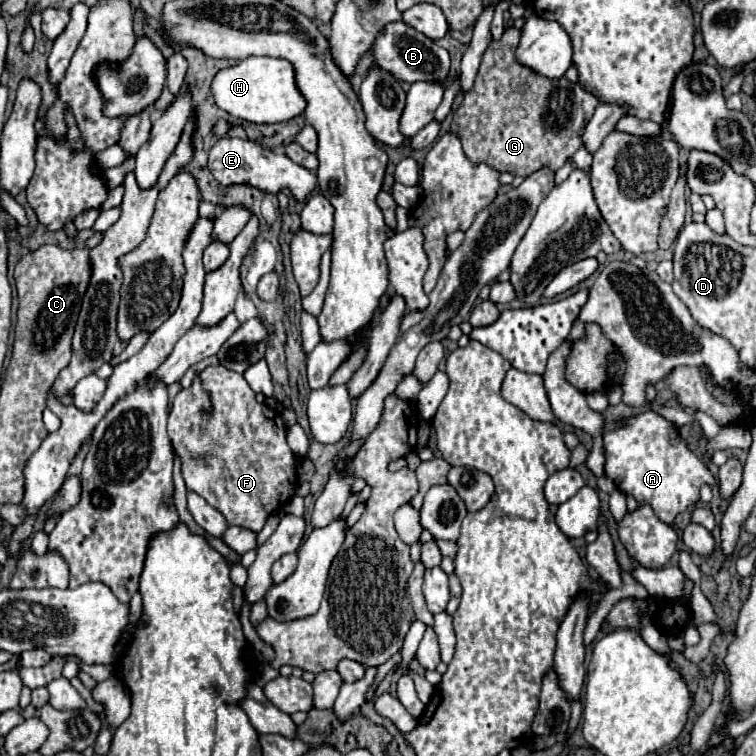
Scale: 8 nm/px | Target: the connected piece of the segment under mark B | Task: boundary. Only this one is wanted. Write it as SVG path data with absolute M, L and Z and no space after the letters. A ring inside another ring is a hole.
M393 21L385 25L385 29L377 35L377 41L373 41L371 53L373 53L373 63L377 67L385 69L387 73L393 73L393 77L405 83L415 83L415 81L445 83L449 75L449 63L451 63L449 53L429 37L419 33L417 29L413 29L411 25L405 25L403 21Z

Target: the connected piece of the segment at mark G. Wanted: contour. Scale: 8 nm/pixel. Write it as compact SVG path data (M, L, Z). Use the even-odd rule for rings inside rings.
M505 29L499 41L491 41L481 57L481 67L477 71L473 87L463 95L463 101L453 113L451 133L459 137L465 155L473 163L487 163L491 169L499 173L511 173L527 177L537 169L549 167L559 169L563 167L573 153L581 147L581 133L593 117L593 109L597 107L597 97L587 93L579 83L569 83L565 77L561 79L547 79L537 75L535 71L519 65L515 61L515 49L519 43L519 29Z

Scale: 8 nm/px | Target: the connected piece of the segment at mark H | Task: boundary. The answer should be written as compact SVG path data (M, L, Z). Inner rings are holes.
M247 57L237 65L221 69L211 83L219 109L247 123L281 123L305 111L305 99L295 87L295 73L289 61L275 57Z

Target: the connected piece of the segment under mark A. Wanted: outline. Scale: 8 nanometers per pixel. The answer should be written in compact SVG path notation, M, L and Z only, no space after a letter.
M647 411L647 413L641 413L633 419L629 419L627 425L623 425L615 431L609 431L603 437L603 441L605 441L605 477L611 479L621 493L633 495L639 505L649 505L653 509L653 513L667 525L673 523L677 513L685 511L691 503L699 501L699 487L703 483L715 485L715 477L711 475L709 467L705 463L697 461L697 457L687 449L687 445L675 433L675 425L657 413Z

